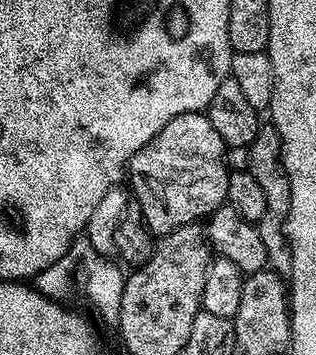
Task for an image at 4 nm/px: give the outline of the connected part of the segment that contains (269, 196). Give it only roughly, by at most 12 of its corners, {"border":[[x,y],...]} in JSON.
{"border":[[266,122],[252,138],[252,178],[264,190],[256,221],[266,262],[279,274],[292,266],[286,239],[292,190],[280,134]]}

